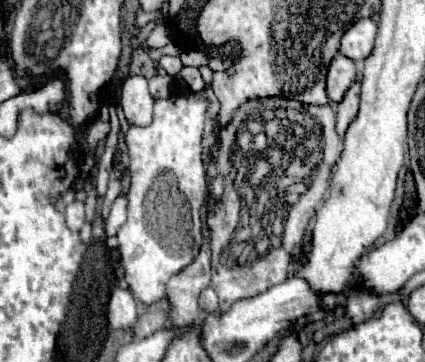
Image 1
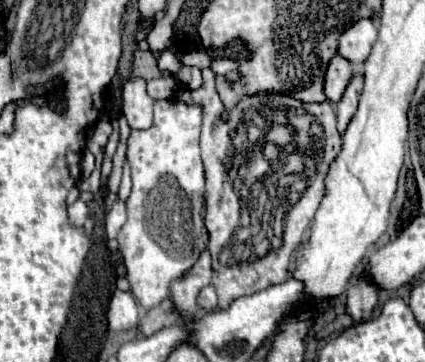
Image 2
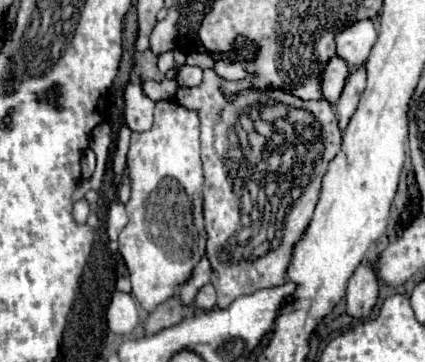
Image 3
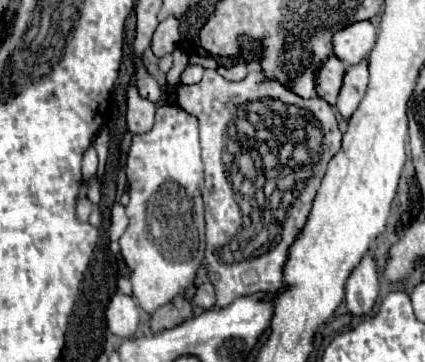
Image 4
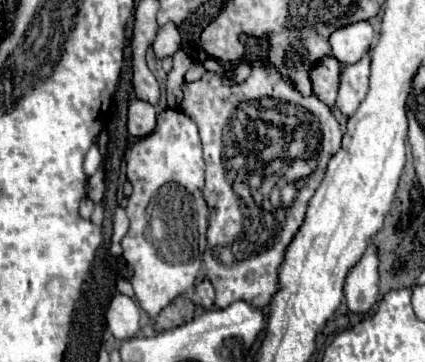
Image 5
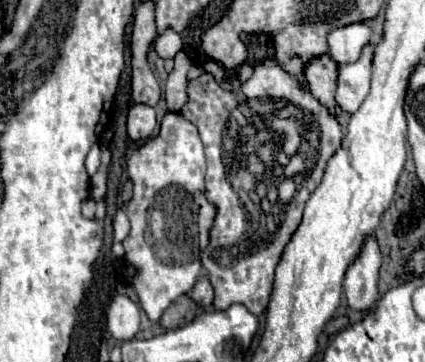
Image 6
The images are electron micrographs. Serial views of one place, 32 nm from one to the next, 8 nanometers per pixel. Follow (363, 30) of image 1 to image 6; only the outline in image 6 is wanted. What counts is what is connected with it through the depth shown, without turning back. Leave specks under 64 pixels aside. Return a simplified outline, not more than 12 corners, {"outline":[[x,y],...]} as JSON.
{"outline":[[366,24],[328,32],[328,56],[338,64],[356,62],[372,40]]}

